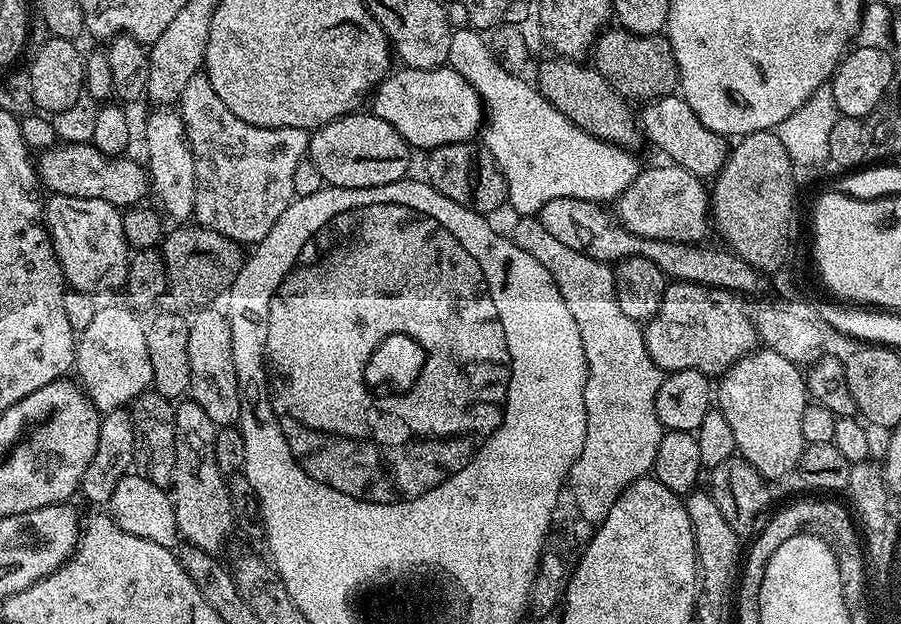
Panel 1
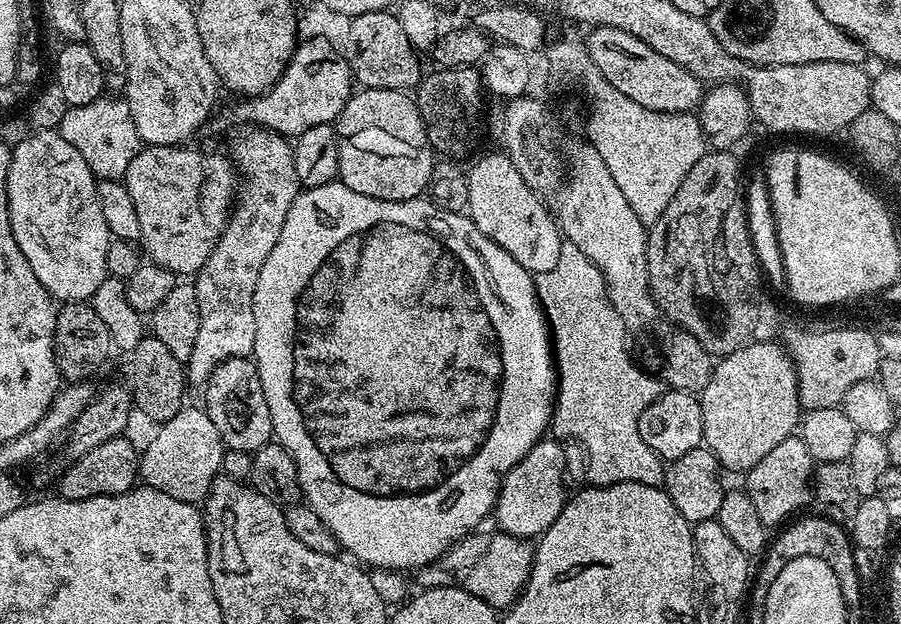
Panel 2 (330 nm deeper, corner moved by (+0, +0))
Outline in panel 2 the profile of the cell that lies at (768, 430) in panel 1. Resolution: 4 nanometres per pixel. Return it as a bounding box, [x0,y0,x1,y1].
[746,434,814,525]

